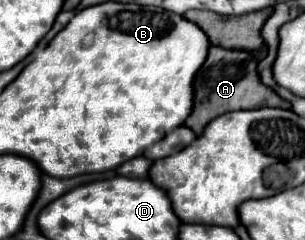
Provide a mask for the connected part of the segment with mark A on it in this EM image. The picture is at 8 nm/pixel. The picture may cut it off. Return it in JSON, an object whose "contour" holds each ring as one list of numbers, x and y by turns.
{"contour":[[209,47,207,59,195,75,193,81,193,109,185,119,185,127,189,127,195,135,199,135,213,117,219,117,227,111,237,109,261,109,261,107,281,107,289,109,289,103,277,97,269,87,263,87,257,77,257,61,247,51,229,51,221,47]]}

